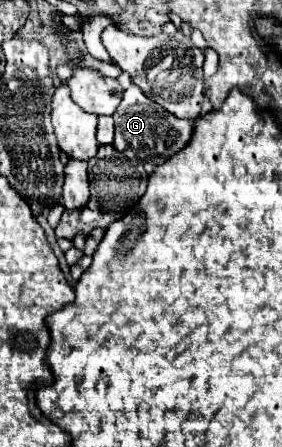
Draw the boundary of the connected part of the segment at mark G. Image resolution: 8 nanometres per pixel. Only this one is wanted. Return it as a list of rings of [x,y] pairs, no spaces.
[[[131,85],[123,93],[123,101],[117,107],[117,111],[113,113],[113,119],[115,119],[113,147],[117,151],[141,151],[141,149],[149,147],[153,153],[157,153],[157,165],[165,163],[171,155],[181,151],[193,133],[191,121],[177,119],[175,115],[169,115],[169,111],[165,111],[163,107],[157,107],[157,103],[147,99],[137,85]]]

